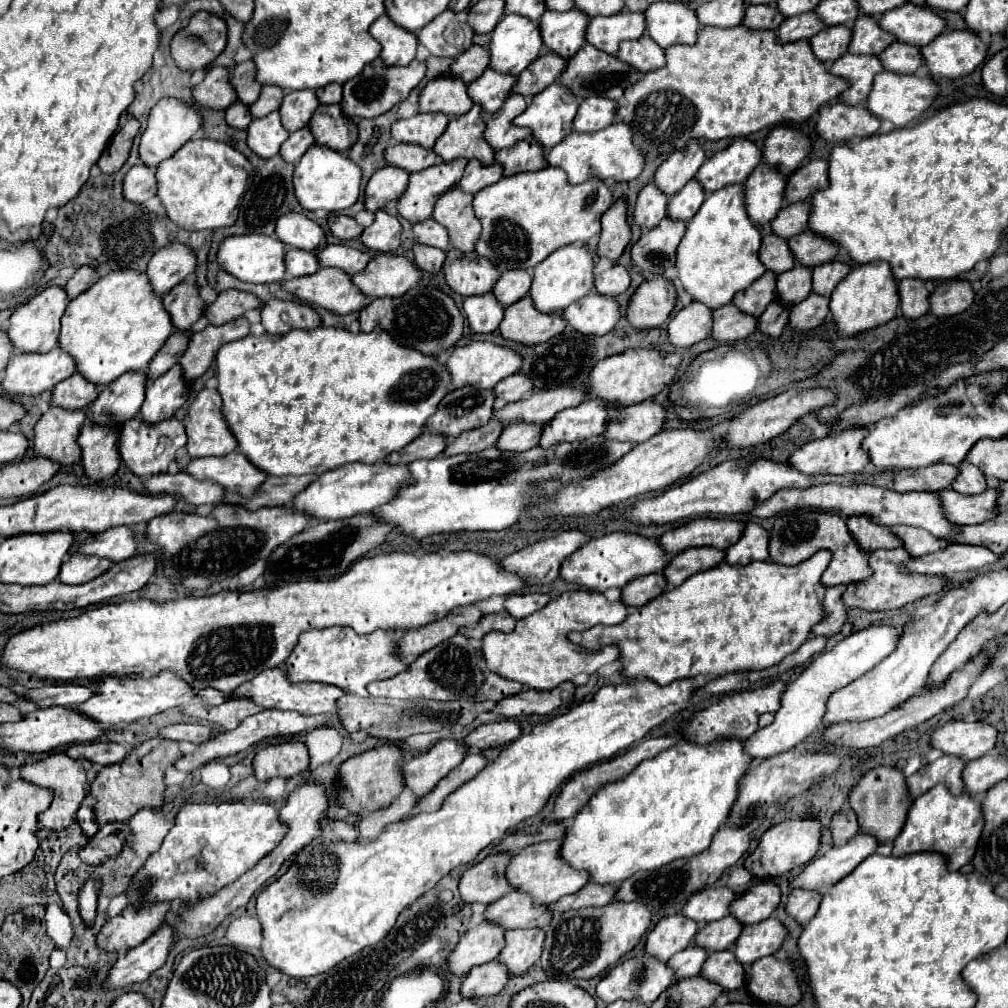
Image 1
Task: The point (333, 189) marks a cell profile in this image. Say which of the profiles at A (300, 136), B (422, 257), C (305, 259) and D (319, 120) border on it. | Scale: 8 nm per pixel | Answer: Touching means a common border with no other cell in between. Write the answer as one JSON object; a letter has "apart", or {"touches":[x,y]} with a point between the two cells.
{"A":{"touches":[304,153]},"B":"apart","C":"apart","D":{"touches":[328,146]}}

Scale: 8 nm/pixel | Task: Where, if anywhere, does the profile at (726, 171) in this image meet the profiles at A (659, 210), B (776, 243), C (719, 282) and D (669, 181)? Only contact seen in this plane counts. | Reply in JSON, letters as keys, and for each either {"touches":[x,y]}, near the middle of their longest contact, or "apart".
{"A":"apart","B":"apart","C":{"touches":[725,186]},"D":{"touches":[700,167]}}

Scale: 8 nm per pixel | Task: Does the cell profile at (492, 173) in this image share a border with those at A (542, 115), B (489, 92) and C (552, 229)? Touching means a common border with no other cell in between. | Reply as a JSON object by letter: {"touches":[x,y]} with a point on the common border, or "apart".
{"A":"apart","B":"apart","C":{"touches":[488,185]}}

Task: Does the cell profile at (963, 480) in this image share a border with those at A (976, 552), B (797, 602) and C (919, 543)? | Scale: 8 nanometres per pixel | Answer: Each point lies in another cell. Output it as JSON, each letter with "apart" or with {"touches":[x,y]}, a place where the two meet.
{"A":"apart","B":"apart","C":"apart"}

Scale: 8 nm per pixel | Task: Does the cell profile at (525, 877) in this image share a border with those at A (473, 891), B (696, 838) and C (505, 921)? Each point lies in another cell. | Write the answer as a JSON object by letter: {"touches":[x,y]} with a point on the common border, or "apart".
{"A":{"touches":[506,875]},"B":{"touches":[571,864]},"C":{"touches":[532,897]}}

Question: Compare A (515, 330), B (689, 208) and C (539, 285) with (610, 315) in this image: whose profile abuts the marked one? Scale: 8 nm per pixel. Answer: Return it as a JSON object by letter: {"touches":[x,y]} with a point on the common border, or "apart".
{"A":{"touches":[564,319]},"B":"apart","C":{"touches":[578,299]}}

